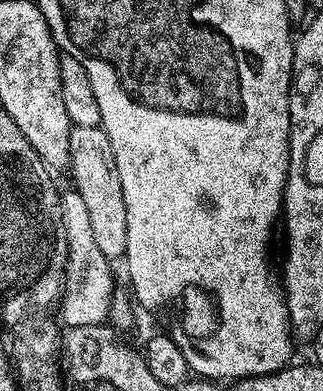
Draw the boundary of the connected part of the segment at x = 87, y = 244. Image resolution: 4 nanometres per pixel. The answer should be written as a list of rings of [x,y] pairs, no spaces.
[[[72,189],[64,201],[65,224],[68,227],[69,242],[72,246],[72,258],[69,262],[68,297],[65,298],[66,321],[77,325],[99,325],[109,316],[109,305],[113,302],[113,270],[111,259],[99,252],[99,244],[95,244],[95,236],[91,232],[91,220],[87,207],[79,192]]]

